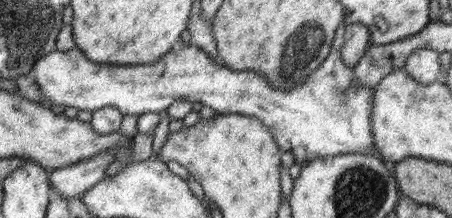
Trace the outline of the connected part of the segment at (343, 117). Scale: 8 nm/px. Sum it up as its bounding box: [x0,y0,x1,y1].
[30,23,376,165]

